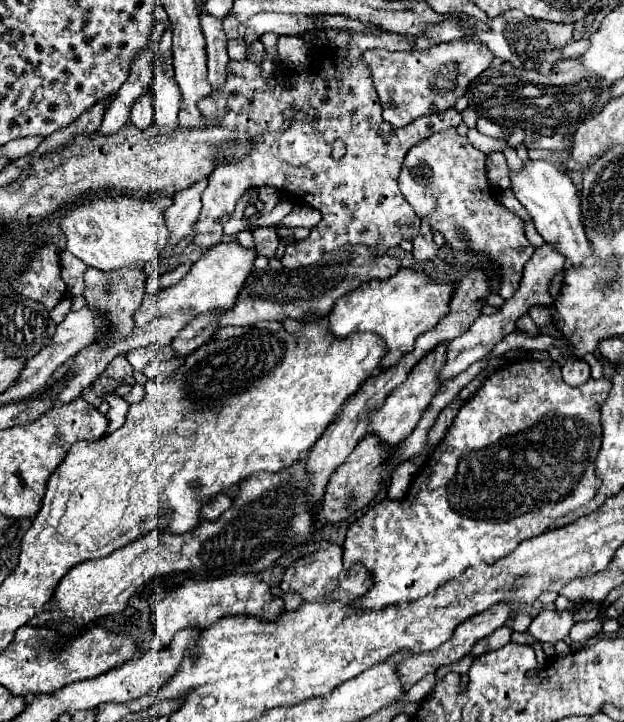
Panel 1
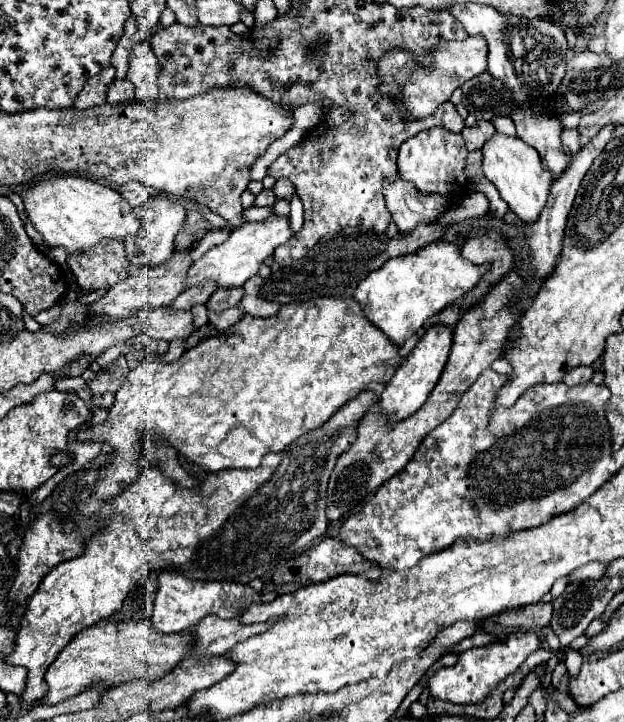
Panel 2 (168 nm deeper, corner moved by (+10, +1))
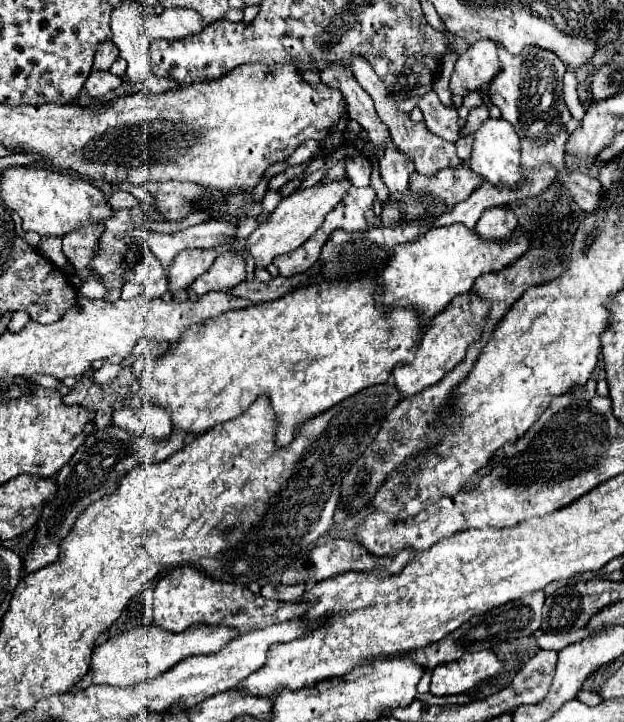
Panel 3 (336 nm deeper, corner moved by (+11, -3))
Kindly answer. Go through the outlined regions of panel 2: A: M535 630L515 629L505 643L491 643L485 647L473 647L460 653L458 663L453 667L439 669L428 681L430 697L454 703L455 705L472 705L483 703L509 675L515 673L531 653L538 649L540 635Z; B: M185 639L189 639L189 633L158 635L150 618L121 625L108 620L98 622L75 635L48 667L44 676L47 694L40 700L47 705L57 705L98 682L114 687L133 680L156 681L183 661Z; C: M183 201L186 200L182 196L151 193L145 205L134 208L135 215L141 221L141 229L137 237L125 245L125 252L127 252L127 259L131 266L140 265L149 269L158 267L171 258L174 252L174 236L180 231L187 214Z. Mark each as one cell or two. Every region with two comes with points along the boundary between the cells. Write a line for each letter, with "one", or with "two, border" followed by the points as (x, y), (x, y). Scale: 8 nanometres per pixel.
A: one
B: one
C: one

